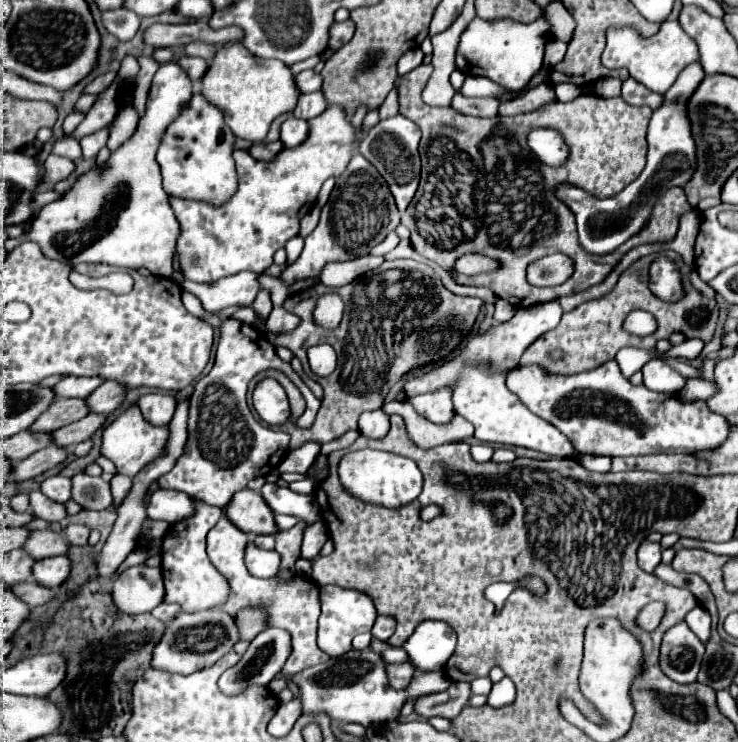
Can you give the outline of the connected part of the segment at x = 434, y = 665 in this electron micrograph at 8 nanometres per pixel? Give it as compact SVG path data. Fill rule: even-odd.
M427 621L415 629L403 649L419 671L441 671L453 655L455 643L455 631L451 631L447 623Z

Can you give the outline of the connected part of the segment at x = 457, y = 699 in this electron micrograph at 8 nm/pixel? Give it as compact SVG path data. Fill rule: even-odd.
M451 683L451 687L445 693L431 693L423 695L415 703L415 711L429 719L429 717L445 717L455 719L461 709L469 703L471 687L469 683Z

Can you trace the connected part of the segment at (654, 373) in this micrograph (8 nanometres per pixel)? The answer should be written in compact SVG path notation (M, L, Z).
M657 359L657 361L649 361L643 369L643 383L647 389L657 391L657 393L679 393L687 379L681 377L673 367L669 367L665 361Z

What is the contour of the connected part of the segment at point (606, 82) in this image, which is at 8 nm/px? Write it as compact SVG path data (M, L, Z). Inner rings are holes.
M603 77L595 83L595 89L601 97L617 97L621 94L621 81L615 77Z

